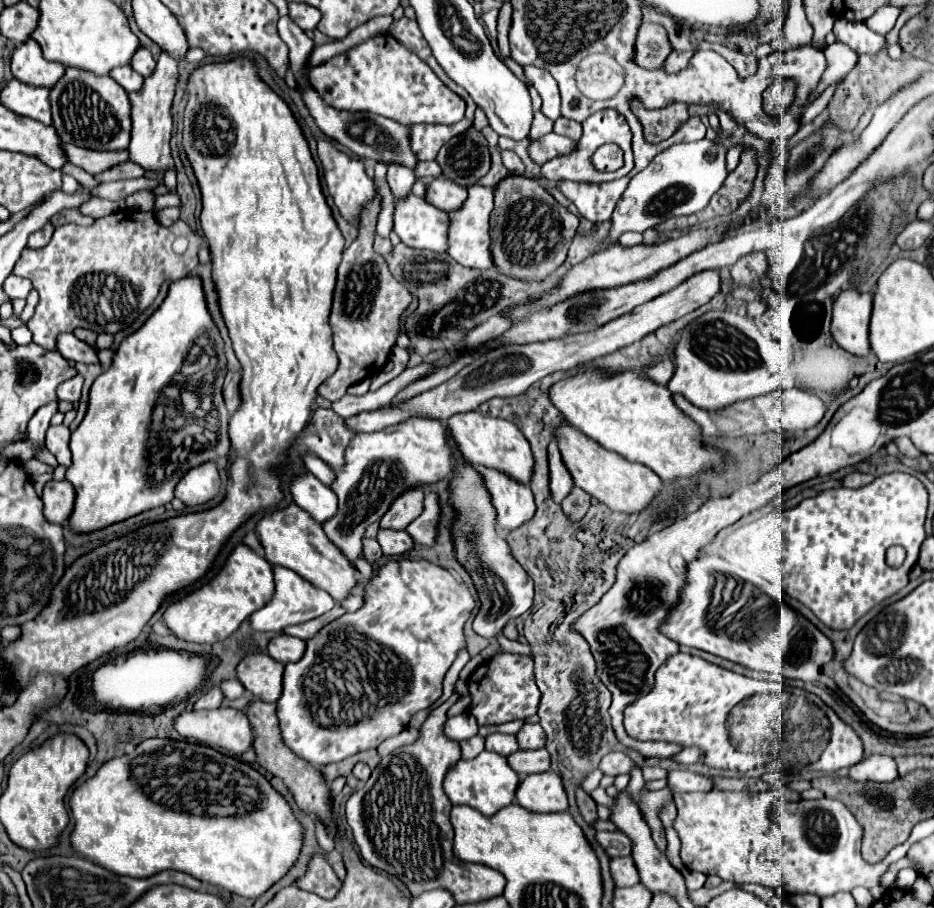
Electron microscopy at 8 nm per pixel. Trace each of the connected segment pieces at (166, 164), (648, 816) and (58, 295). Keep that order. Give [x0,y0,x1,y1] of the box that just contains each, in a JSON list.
[[130,53,178,171],[626,767,672,851],[14,211,204,349]]

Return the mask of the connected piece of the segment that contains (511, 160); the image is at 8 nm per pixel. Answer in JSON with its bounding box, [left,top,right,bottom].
[502,151,524,175]

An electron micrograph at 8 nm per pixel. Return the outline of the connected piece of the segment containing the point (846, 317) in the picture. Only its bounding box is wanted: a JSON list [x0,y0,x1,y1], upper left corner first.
[832,291,872,355]

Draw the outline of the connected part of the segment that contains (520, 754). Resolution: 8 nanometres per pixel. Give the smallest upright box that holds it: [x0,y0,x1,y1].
[508,749,550,775]

